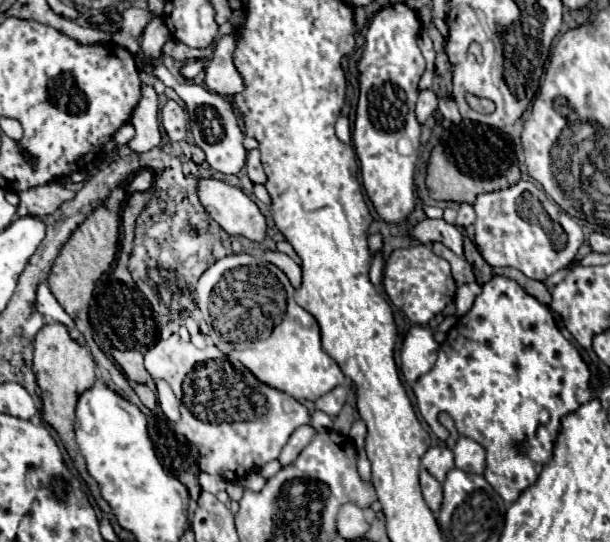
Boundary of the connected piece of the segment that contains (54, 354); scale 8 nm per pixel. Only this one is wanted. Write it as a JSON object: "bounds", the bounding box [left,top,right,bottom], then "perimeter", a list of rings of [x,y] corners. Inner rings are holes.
{"bounds":[32,321,110,513],"perimeter":[[[52,321],[52,323],[44,325],[36,335],[36,341],[34,341],[34,367],[32,369],[34,369],[34,375],[36,375],[38,387],[42,391],[42,403],[44,403],[44,411],[42,413],[44,413],[44,419],[58,431],[62,445],[66,447],[68,455],[74,461],[74,467],[80,471],[80,475],[88,483],[88,487],[90,487],[92,495],[96,497],[98,505],[102,507],[102,511],[110,513],[110,507],[100,497],[98,483],[90,477],[90,473],[86,469],[86,463],[84,463],[84,457],[78,451],[76,433],[74,433],[74,421],[76,421],[74,411],[76,411],[78,397],[96,383],[96,363],[94,363],[92,355],[90,355],[88,347],[78,343],[78,341],[74,341],[64,323]]]}

